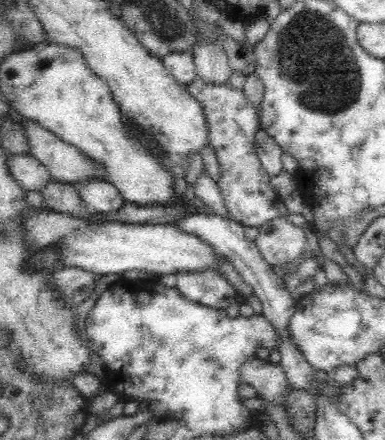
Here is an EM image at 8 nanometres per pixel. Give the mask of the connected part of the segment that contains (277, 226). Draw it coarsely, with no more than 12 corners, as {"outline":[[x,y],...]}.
{"outline":[[287,217],[262,224],[263,260],[287,266],[307,249],[303,228]]}

